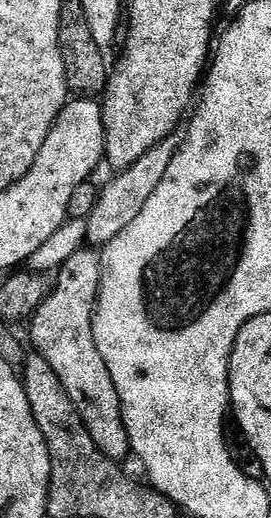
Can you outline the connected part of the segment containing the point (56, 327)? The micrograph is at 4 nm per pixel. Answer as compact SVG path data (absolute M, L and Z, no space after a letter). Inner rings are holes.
M88 251L75 253L56 273L57 285L52 285L51 291L34 313L28 325L29 336L37 347L34 348L36 355L42 356L59 382L63 382L63 390L67 390L97 449L109 460L125 462L125 459L130 459L131 449L127 430L123 426L119 396L93 338L93 314L100 288L101 258L96 251Z

